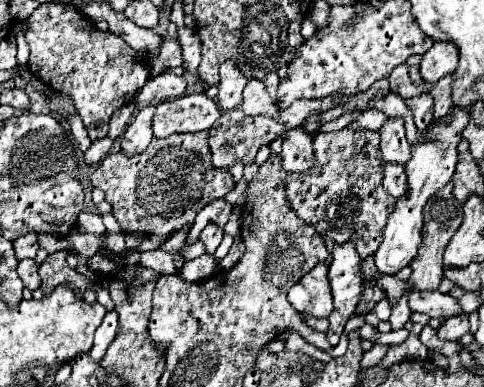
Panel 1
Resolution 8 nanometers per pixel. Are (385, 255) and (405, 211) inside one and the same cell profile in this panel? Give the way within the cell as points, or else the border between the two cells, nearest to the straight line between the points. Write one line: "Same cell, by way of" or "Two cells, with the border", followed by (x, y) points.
Same cell, by way of (393, 244)

